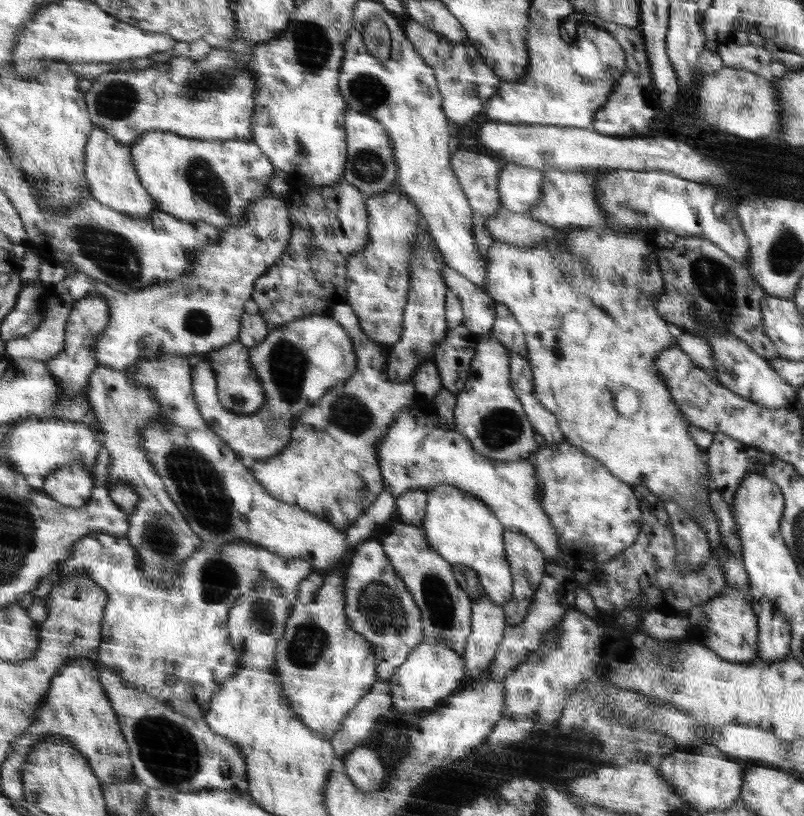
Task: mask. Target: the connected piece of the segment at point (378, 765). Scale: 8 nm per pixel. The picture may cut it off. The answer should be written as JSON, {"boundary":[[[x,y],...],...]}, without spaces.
{"boundary":[[[358,745],[344,757],[340,769],[355,781],[360,790],[372,792],[384,787],[386,768],[378,758],[378,752],[372,748]]]}

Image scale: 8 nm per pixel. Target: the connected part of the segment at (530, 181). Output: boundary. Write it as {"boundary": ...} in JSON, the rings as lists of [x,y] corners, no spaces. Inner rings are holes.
{"boundary":[[[506,163],[500,172],[500,206],[515,213],[528,213],[542,198],[544,173],[540,169]]]}

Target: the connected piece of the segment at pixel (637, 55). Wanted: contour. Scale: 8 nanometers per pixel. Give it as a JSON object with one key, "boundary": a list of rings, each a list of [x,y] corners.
{"boundary":[[[604,22],[604,30],[618,41],[626,53],[627,70],[619,79],[616,89],[610,94],[604,107],[596,112],[595,122],[590,128],[594,128],[600,134],[613,137],[620,137],[620,134],[624,134],[624,137],[638,137],[638,134],[644,134],[646,130],[650,130],[656,116],[656,106],[658,106],[656,104],[658,92],[652,84],[654,76],[651,74],[646,40],[643,38],[641,29],[615,24],[615,22]]]}

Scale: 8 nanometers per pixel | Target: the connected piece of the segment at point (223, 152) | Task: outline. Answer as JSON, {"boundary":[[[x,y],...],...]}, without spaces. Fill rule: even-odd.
{"boundary":[[[165,130],[148,131],[134,143],[133,156],[140,178],[156,200],[159,210],[193,223],[208,222],[220,230],[243,222],[248,203],[266,197],[266,189],[270,189],[268,182],[274,172],[267,153],[260,152],[255,141],[248,138],[206,140]]]}

